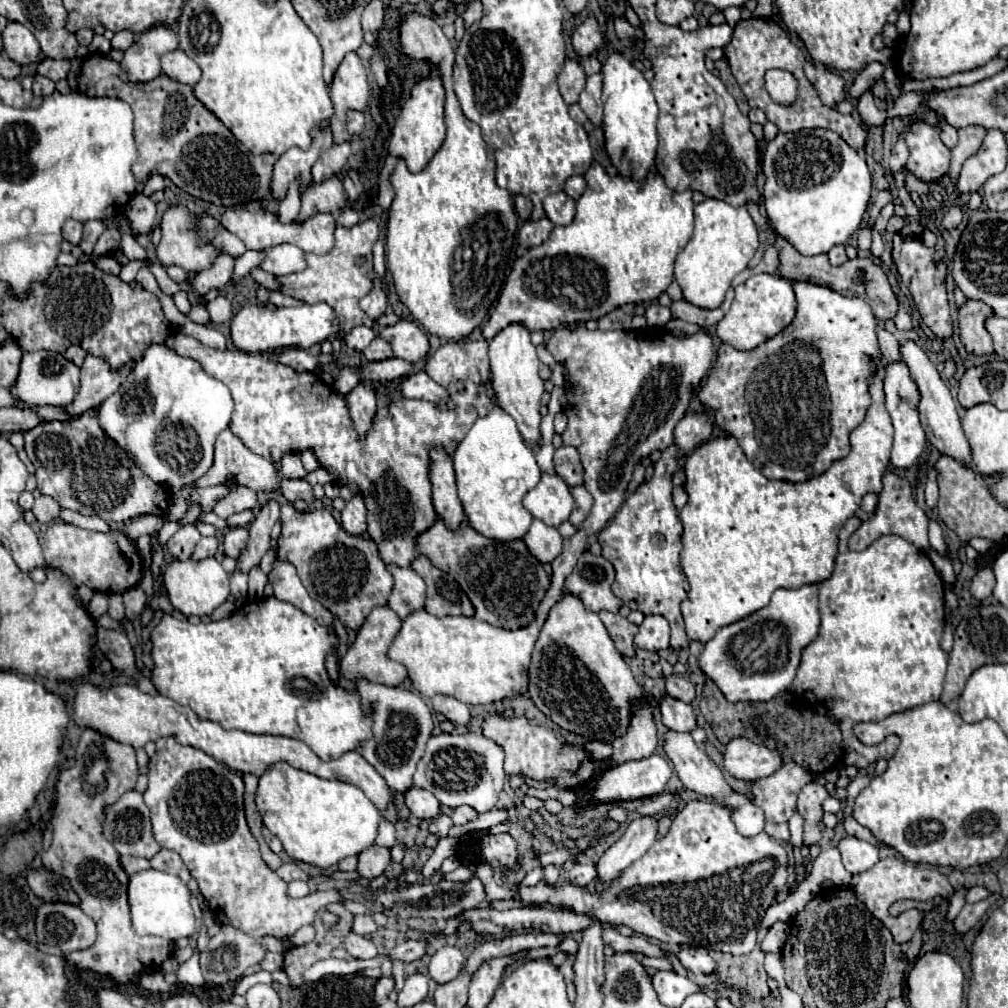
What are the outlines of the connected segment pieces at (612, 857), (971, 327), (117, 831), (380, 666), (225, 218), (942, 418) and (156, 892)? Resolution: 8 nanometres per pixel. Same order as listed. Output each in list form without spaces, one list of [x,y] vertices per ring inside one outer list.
[[[647,815],[647,817],[637,817],[627,825],[623,837],[613,847],[609,847],[597,863],[601,879],[597,891],[601,891],[603,885],[613,883],[623,869],[627,869],[633,861],[637,861],[647,853],[647,849],[657,839],[657,823],[659,823],[657,817]]]
[[[967,301],[965,307],[959,309],[959,337],[971,355],[989,355],[993,353],[991,335],[985,329],[985,319],[993,315],[991,307],[981,301]]]
[[[125,793],[115,805],[107,807],[105,813],[103,833],[121,855],[153,859],[161,851],[161,845],[157,845],[153,837],[149,809],[145,807],[141,793]]]
[[[375,607],[369,613],[369,617],[365,619],[363,627],[357,631],[357,637],[349,645],[347,653],[341,657],[341,665],[339,665],[341,675],[349,681],[367,679],[371,683],[379,683],[379,685],[387,685],[387,687],[399,687],[403,683],[403,679],[407,677],[407,669],[401,663],[391,661],[387,657],[387,649],[389,649],[389,645],[395,639],[399,629],[401,629],[401,619],[389,607]]]
[[[227,209],[221,215],[221,225],[227,231],[231,231],[233,235],[237,235],[249,251],[269,251],[275,245],[291,243],[291,245],[297,245],[299,249],[303,249],[305,253],[315,253],[315,255],[323,255],[333,249],[333,231],[337,227],[331,213],[317,213],[317,215],[309,217],[309,221],[281,223],[279,217],[271,211],[253,213],[253,211],[235,211],[235,209]]]
[[[905,341],[901,345],[901,355],[903,355],[903,361],[905,365],[909,367],[917,387],[919,387],[919,393],[921,393],[921,403],[919,403],[919,419],[921,419],[921,425],[923,425],[923,431],[929,439],[929,443],[939,449],[941,455],[949,455],[953,457],[955,461],[959,461],[963,467],[967,469],[975,469],[973,465],[973,457],[971,457],[971,447],[963,435],[963,429],[961,429],[961,423],[959,423],[959,415],[957,415],[957,409],[955,409],[955,401],[947,389],[947,385],[941,381],[935,365],[927,359],[927,355],[913,343],[913,341]]]
[[[145,869],[141,873],[129,875],[129,907],[131,907],[131,921],[137,935],[157,935],[169,941],[177,941],[179,937],[189,937],[197,929],[197,919],[191,907],[191,897],[187,885],[165,871]]]

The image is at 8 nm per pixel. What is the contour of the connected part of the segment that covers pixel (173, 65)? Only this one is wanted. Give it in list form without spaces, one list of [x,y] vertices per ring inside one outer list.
[[[171,51],[171,53],[165,53],[161,57],[161,67],[165,71],[167,77],[179,81],[179,83],[185,83],[185,85],[197,85],[197,81],[201,79],[201,69],[195,61],[191,61],[183,51]]]

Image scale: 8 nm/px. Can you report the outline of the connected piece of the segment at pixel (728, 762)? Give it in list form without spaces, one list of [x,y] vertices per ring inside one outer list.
[[[747,737],[731,739],[725,749],[725,769],[743,781],[757,781],[773,775],[783,765],[783,753],[757,745]]]

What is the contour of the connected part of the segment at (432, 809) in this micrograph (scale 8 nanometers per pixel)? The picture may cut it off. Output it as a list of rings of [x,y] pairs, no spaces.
[[[411,787],[405,793],[405,805],[419,819],[433,819],[441,813],[439,801],[435,799],[435,795],[431,791],[425,791],[425,789],[419,789],[419,787]]]

